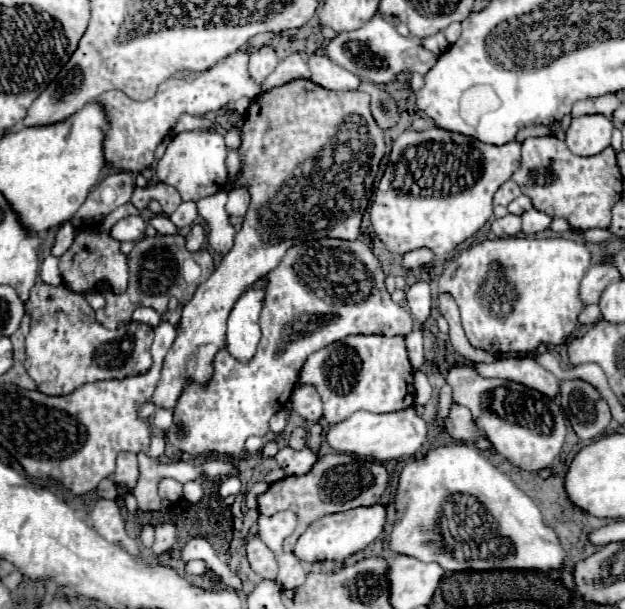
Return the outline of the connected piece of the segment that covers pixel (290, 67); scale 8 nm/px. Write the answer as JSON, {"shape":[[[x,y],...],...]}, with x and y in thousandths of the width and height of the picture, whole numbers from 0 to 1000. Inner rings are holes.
{"shape":[[[464,90],[464,94],[451,97],[445,103],[442,117],[419,140],[419,149],[432,149],[432,146],[448,143],[454,136],[464,136],[470,130],[496,130],[496,113],[480,90]]]}

